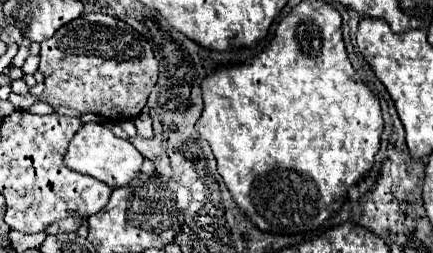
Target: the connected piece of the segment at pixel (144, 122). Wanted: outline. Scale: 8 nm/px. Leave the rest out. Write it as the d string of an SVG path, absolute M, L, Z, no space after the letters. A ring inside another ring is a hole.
M141 112L141 114L135 118L135 126L137 126L137 130L139 130L139 134L141 134L141 136L145 136L145 138L153 136L153 128L151 128L151 116L149 116L147 112Z

